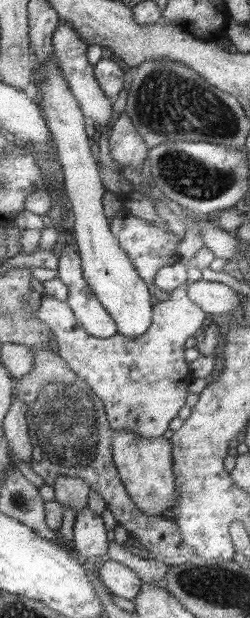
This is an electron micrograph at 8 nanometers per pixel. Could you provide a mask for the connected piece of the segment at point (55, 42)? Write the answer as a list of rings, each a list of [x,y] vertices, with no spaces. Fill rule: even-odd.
[[[59,24],[53,32],[51,37],[52,55],[56,59],[58,68],[61,69],[61,75],[64,77],[66,84],[68,84],[69,91],[77,100],[78,109],[81,110],[82,115],[90,118],[94,124],[96,132],[104,132],[108,128],[108,121],[112,116],[112,99],[106,96],[98,80],[93,75],[93,66],[88,63],[86,59],[86,44],[82,43],[82,38],[70,29],[68,25]]]

